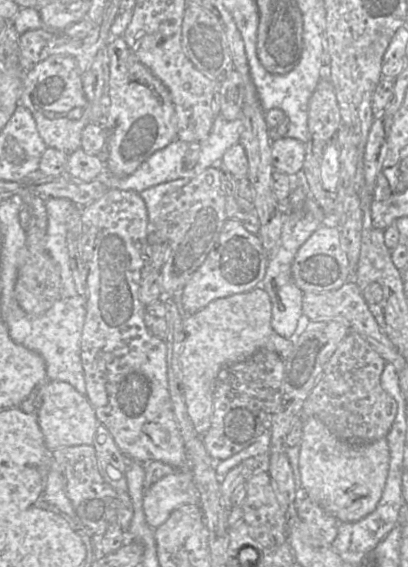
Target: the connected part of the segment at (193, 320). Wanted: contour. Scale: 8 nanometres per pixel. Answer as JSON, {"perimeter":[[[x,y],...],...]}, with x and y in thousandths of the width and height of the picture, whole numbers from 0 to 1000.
{"perimeter":[[[637,503],[605,515],[527,527],[451,559],[453,596],[439,631],[444,686],[461,734],[490,769],[517,750],[525,683],[544,649],[596,638],[637,617],[674,621],[691,633],[713,624],[718,603],[684,591],[667,578],[664,564],[664,529]]]}

